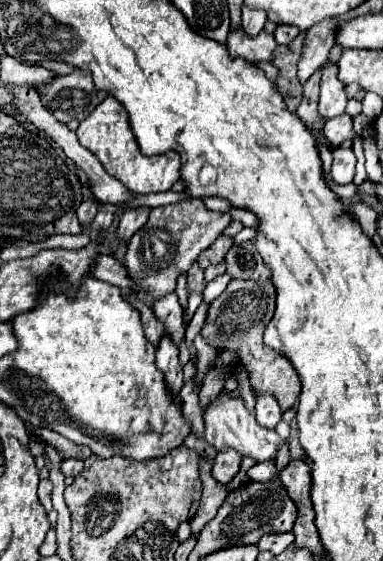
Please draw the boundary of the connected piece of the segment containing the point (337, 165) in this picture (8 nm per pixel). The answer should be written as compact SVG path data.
M334 147L332 155L334 155L334 163L332 163L332 171L330 171L332 181L338 185L352 183L354 167L356 167L356 155L352 153L352 149Z

